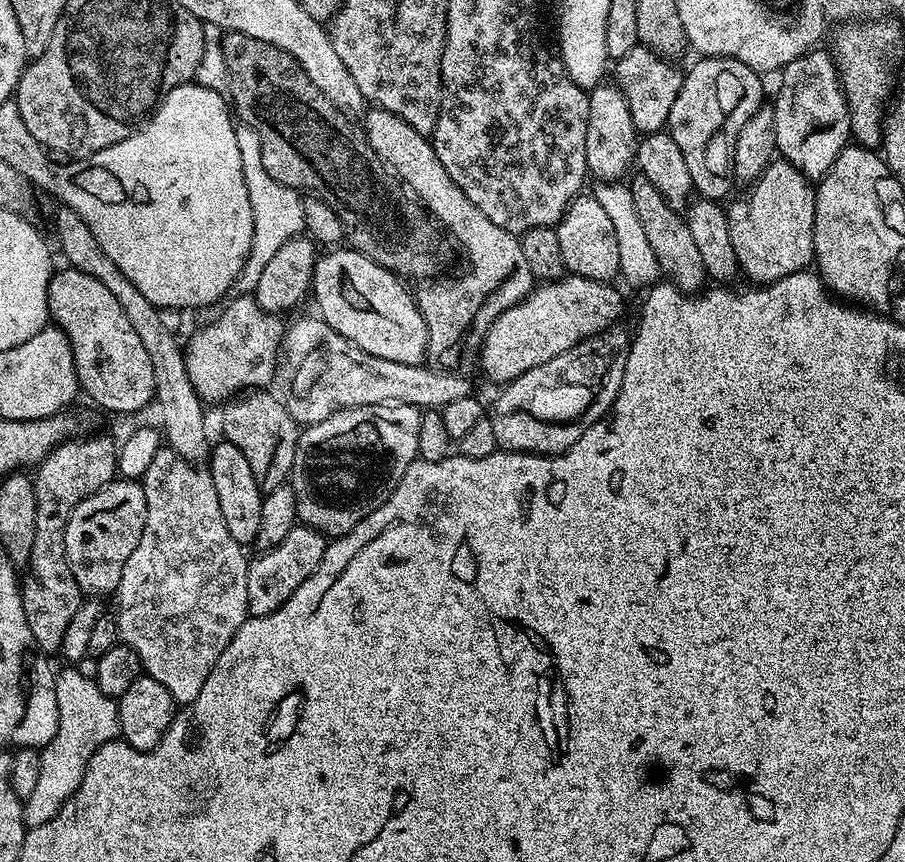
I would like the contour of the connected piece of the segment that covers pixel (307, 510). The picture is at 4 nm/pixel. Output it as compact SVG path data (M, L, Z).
M375 404L343 408L330 418L309 424L301 431L294 450L294 466L290 483L296 495L296 518L301 525L318 530L326 538L345 536L352 532L362 518L366 518L402 482L402 474L418 459L418 430L421 409L413 404Z

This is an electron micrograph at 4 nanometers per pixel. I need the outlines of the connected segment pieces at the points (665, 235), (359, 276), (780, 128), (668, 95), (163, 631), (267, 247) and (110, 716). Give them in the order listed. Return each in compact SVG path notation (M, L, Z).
M643 174L634 176L630 180L634 210L638 210L638 222L642 222L642 230L650 241L650 250L654 250L654 258L658 258L661 273L681 290L703 289L706 284L706 273L698 246L694 243L694 237L690 235L687 219L677 209L668 205L666 198L662 198L662 194L654 190L654 186Z
M340 246L317 259L313 268L310 296L316 299L315 311L321 320L338 330L342 338L354 342L366 354L374 354L378 358L390 358L390 362L418 364L428 354L428 331L426 322L420 313L420 305L406 289L400 285L401 277L364 257L349 246Z
M810 50L805 56L799 56L784 67L778 76L780 89L776 92L776 104L771 105L777 153L813 182L828 174L838 154L845 151L847 144L844 143L849 143L852 131L848 121L848 103L844 101L844 91L840 85L840 74L836 71L833 53L828 50L820 51Z
M637 46L634 50L630 50L630 54L615 61L616 80L614 79L614 84L630 106L630 118L634 122L637 133L665 131L670 106L674 106L674 98L678 98L678 90L684 81L684 72L676 69L672 64L675 63L669 62L657 52L652 52L643 46Z
M167 446L161 447L160 452L154 454L154 462L150 462L150 466L142 478L146 494L146 526L142 530L142 538L138 542L138 546L134 546L134 554L130 554L130 559L127 560L126 566L122 570L120 584L114 593L114 601L116 600L114 615L119 639L127 648L132 648L134 654L138 654L141 669L150 678L154 678L154 682L162 682L162 686L166 686L166 690L170 690L170 694L180 706L194 702L194 698L198 698L198 694L202 690L202 682L206 682L214 662L218 662L218 658L222 654L222 650L226 650L230 638L234 638L234 634L249 617L248 599L246 598L249 557L244 556L245 549L238 542L234 542L234 538L230 538L230 530L226 530L226 518L222 518L222 506L218 506L218 490L214 490L211 471L204 469L203 472L200 468L203 467L179 456L173 448Z
M240 124L236 129L238 150L242 154L242 174L246 178L246 194L250 194L250 210L254 216L254 238L251 239L250 254L235 287L242 294L253 293L260 280L262 271L281 246L290 239L304 232L304 200L295 188L288 188L282 182L274 182L270 174L266 174L266 166L262 166L262 154L258 134L250 126Z
M68 666L64 673L56 676L58 698L58 730L52 741L40 752L38 783L23 801L25 829L42 826L73 794L79 790L90 758L106 742L120 736L117 701L102 694L91 675L83 676L79 667Z

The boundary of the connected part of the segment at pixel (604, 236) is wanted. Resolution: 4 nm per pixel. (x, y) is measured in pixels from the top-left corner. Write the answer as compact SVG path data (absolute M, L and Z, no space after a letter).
M581 194L570 202L560 223L555 225L558 247L562 249L562 262L571 275L612 282L617 279L618 238L606 210L597 202L595 195Z

